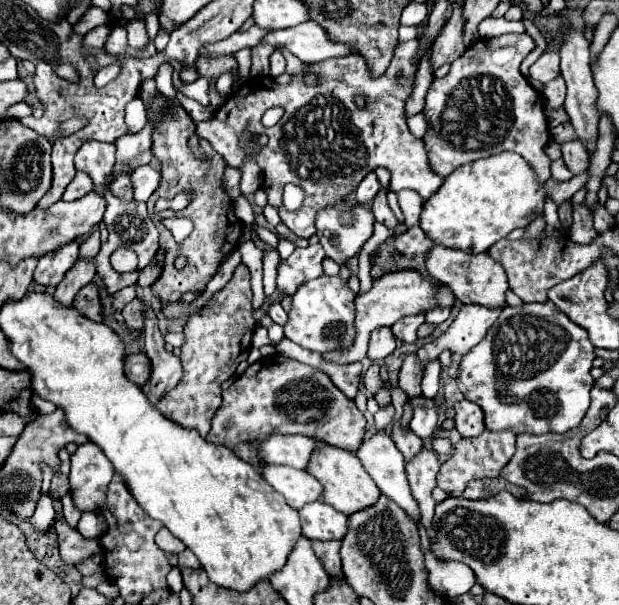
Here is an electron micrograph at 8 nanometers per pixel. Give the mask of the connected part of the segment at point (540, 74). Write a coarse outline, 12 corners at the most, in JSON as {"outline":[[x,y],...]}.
{"outline":[[547,50],[531,68],[533,80],[547,84],[559,76],[559,54]]}

